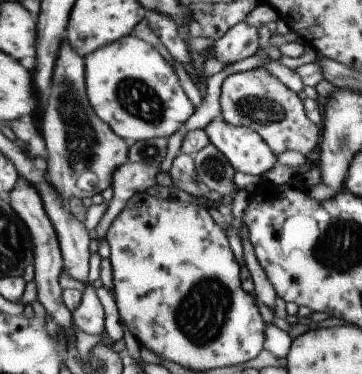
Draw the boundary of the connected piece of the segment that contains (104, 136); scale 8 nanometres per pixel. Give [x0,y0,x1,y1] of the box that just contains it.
[39,40,130,201]

